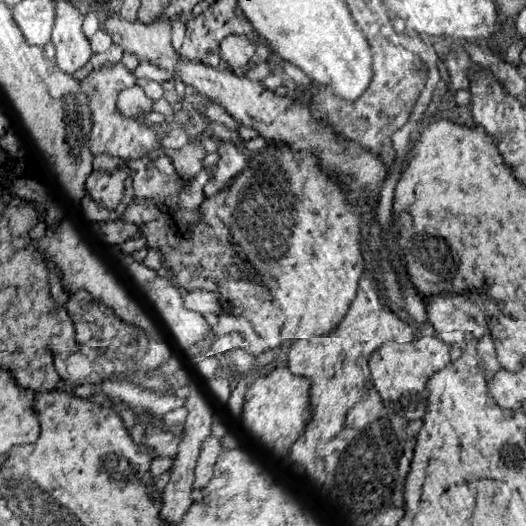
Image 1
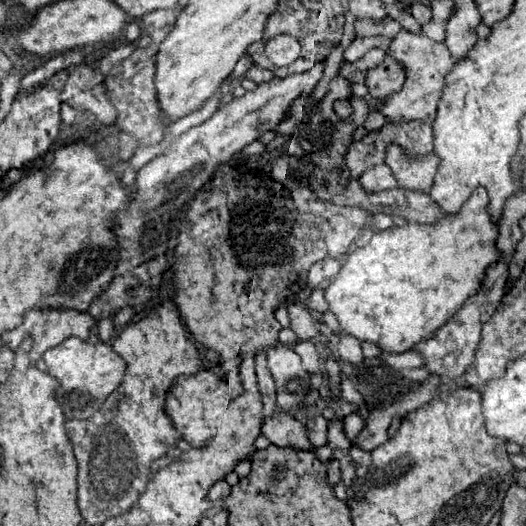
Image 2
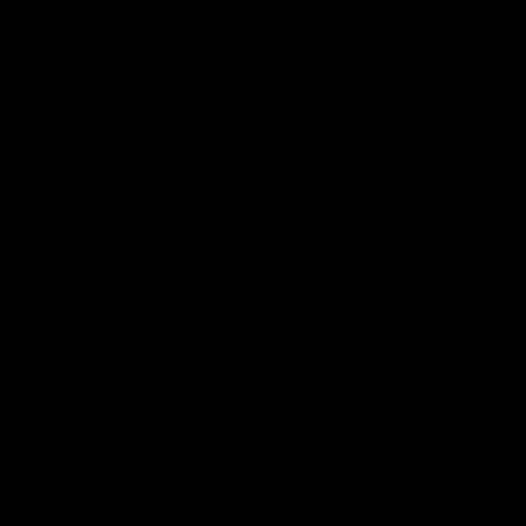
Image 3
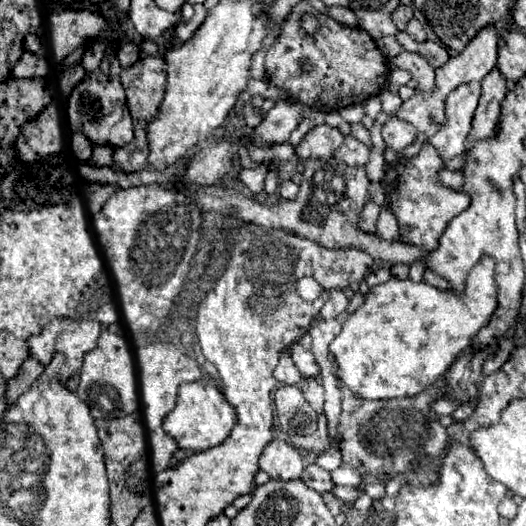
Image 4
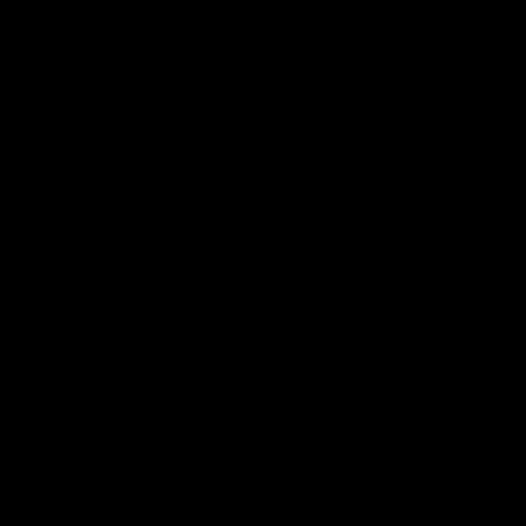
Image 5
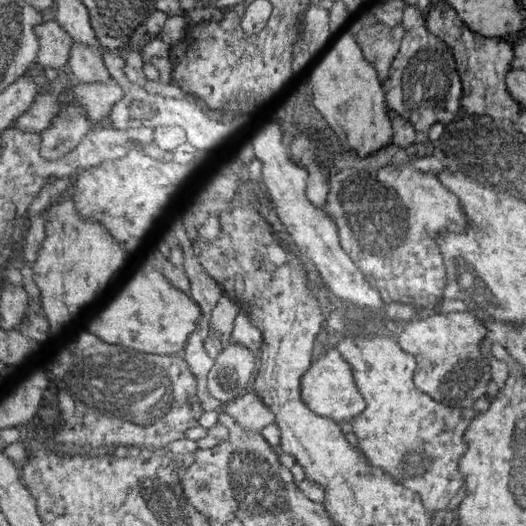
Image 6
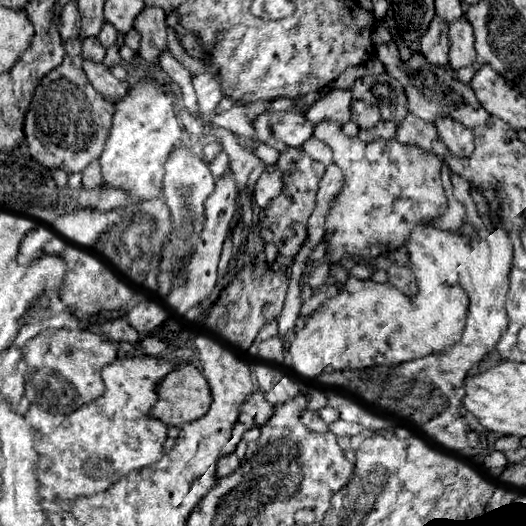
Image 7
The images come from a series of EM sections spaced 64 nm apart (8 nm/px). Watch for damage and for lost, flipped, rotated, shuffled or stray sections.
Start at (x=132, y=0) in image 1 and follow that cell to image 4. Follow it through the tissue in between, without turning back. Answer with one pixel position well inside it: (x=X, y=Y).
(x=415, y=30)

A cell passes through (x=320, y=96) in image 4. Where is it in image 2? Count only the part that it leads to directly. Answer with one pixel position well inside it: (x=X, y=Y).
(x=326, y=20)

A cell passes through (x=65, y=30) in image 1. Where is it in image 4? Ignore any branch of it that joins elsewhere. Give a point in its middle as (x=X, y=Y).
(x=487, y=117)

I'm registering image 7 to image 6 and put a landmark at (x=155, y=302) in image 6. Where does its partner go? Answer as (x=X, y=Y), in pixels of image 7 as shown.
(x=327, y=336)

